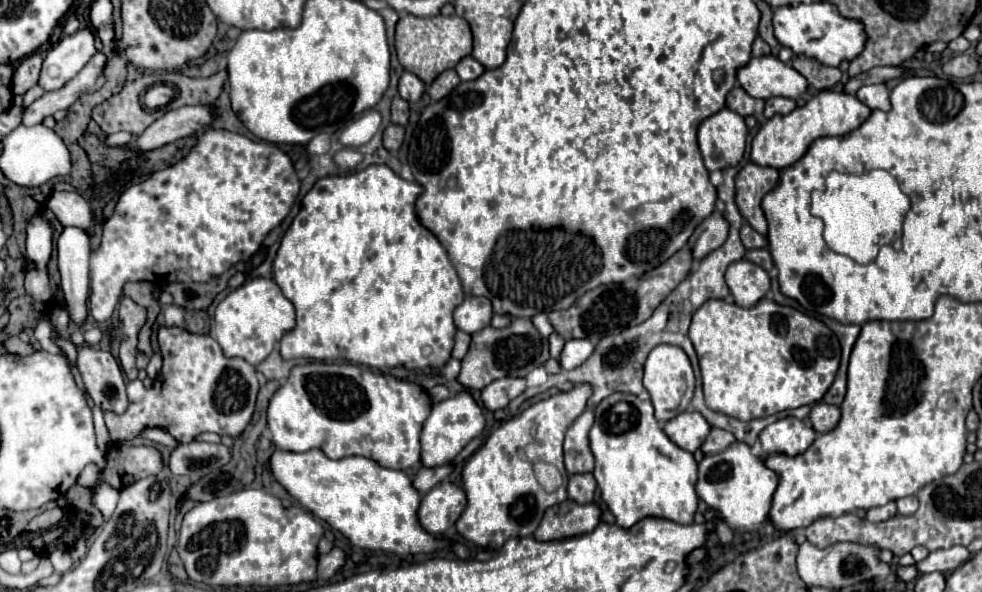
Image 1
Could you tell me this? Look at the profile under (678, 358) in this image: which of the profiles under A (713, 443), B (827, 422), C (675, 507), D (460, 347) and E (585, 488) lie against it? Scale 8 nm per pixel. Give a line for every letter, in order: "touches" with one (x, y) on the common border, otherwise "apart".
A: apart
B: apart
C: touches (653, 411)
D: apart
E: apart

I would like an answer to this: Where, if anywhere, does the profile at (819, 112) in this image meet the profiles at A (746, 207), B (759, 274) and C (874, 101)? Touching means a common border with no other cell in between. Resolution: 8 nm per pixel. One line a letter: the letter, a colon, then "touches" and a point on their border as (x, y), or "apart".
A: touches (764, 165)
B: apart
C: touches (863, 103)

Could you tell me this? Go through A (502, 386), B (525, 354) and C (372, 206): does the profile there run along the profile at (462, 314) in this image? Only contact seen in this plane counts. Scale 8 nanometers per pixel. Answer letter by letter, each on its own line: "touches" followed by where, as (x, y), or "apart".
A: apart
B: touches (480, 329)
C: touches (452, 315)

